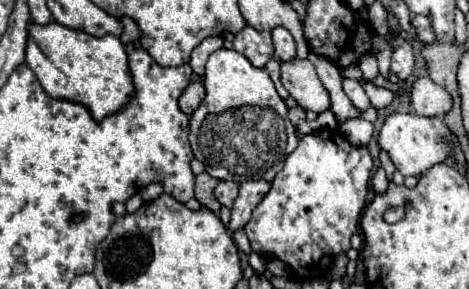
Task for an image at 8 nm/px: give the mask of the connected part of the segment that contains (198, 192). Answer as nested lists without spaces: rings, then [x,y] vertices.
[[[207,172],[199,174],[199,176],[197,176],[197,182],[195,182],[195,198],[197,198],[203,206],[207,206],[209,210],[213,210],[213,212],[219,212],[219,208],[221,208],[221,204],[217,202],[217,198],[215,198],[215,194],[213,194],[217,182],[219,182],[219,180],[211,178]]]

